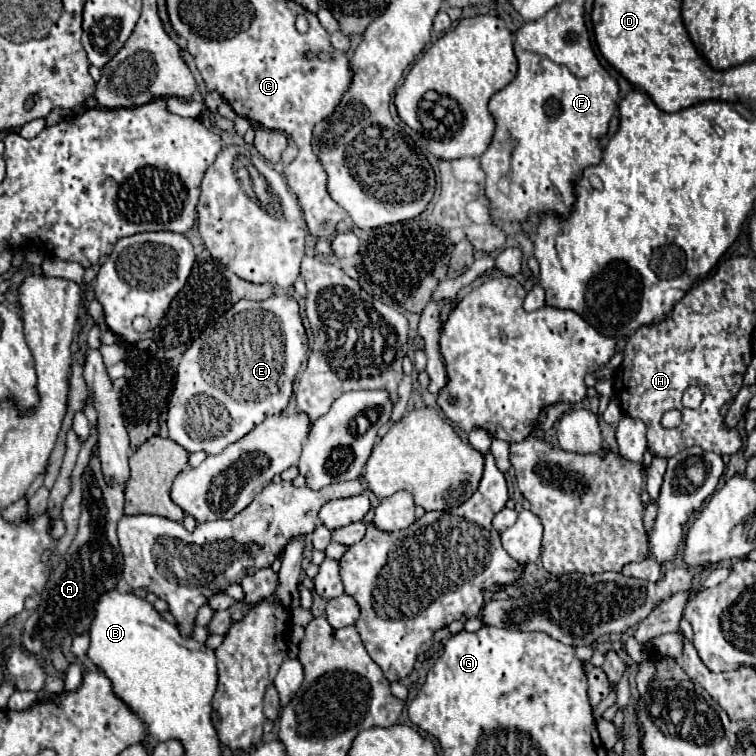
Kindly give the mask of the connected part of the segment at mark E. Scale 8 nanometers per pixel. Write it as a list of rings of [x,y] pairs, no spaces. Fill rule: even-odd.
[[[282,294],[270,296],[264,302],[240,300],[222,318],[218,318],[198,340],[190,344],[178,366],[178,382],[168,404],[168,436],[180,444],[188,454],[204,450],[206,454],[220,454],[232,442],[244,438],[266,416],[280,414],[290,396],[292,384],[300,370],[302,358],[308,352],[308,338],[302,326],[296,298]]]

